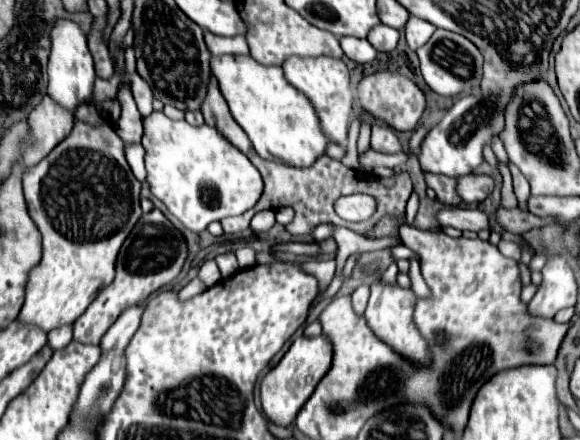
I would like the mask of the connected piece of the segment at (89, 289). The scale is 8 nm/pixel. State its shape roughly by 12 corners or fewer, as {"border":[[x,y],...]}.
{"border":[[112,124],[26,170],[42,260],[16,322],[72,324],[142,216]]}

